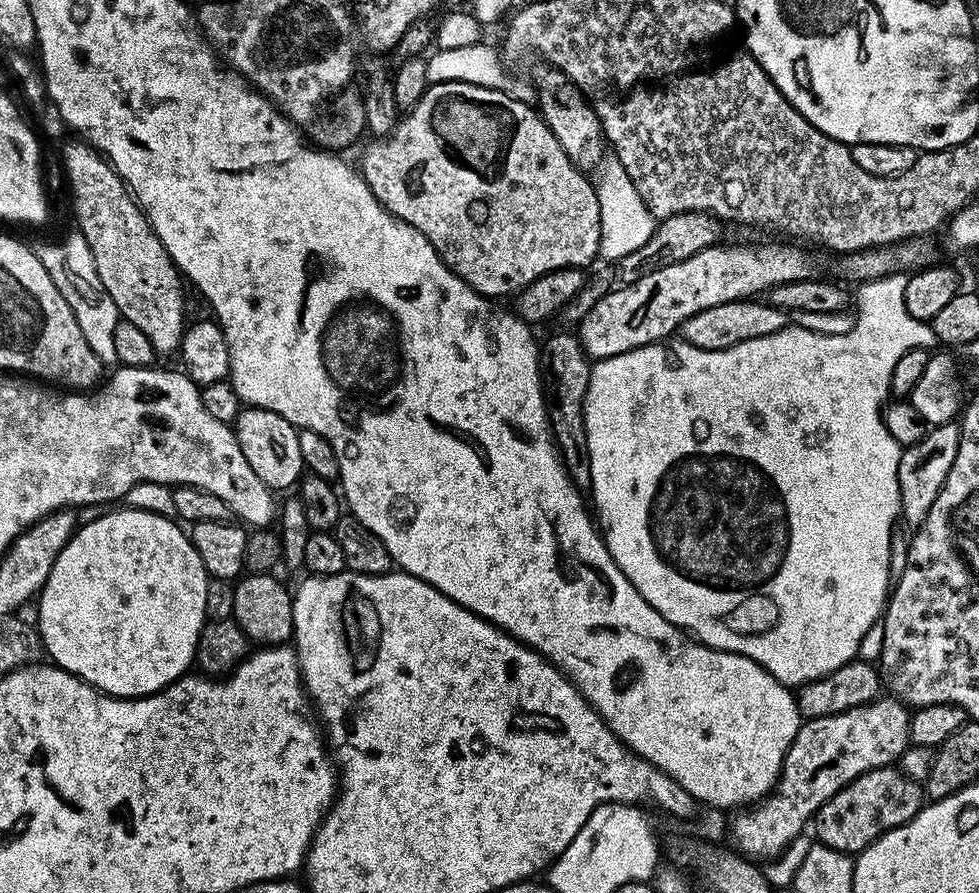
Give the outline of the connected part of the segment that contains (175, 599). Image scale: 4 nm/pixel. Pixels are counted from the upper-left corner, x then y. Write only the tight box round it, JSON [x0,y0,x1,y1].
[38,506,210,698]

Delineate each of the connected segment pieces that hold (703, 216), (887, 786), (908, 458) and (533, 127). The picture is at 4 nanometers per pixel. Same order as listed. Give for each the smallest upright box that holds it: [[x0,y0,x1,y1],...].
[[560,212,720,319],[814,766,926,854],[898,422,961,526],[358,81,600,298]]

